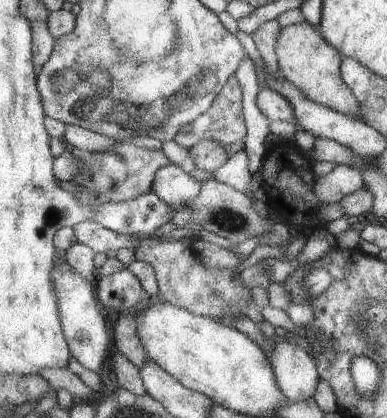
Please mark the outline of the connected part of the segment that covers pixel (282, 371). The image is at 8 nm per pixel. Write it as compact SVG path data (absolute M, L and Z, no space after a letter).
M278 342L270 357L278 382L291 402L313 398L321 382L315 357L293 342Z

